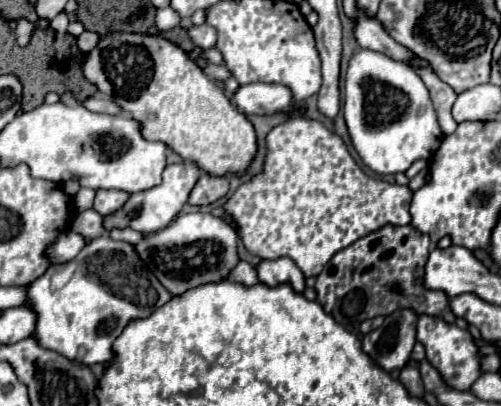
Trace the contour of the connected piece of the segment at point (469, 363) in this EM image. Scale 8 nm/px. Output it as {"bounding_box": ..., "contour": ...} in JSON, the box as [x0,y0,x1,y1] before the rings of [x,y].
{"bounding_box":[417,315,481,389],"contour":[[[419,315],[417,341],[421,341],[425,345],[429,363],[435,369],[439,369],[439,373],[447,381],[447,385],[451,385],[455,389],[471,389],[471,383],[481,375],[481,371],[479,371],[481,357],[477,355],[477,345],[473,343],[473,337],[467,329],[459,329],[457,325],[449,325],[439,317]]]}

